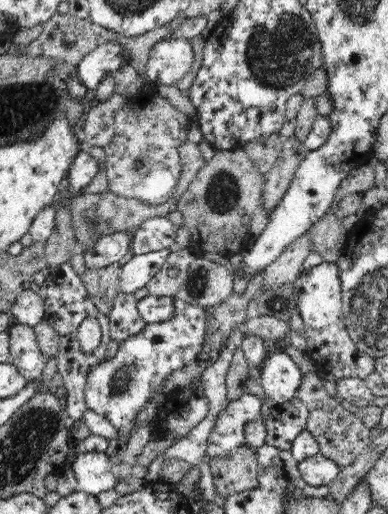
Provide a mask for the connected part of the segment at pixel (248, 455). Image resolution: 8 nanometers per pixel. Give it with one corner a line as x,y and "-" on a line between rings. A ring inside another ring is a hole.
248,444
225,457
214,457
210,468
216,491
224,498
259,488
257,451

